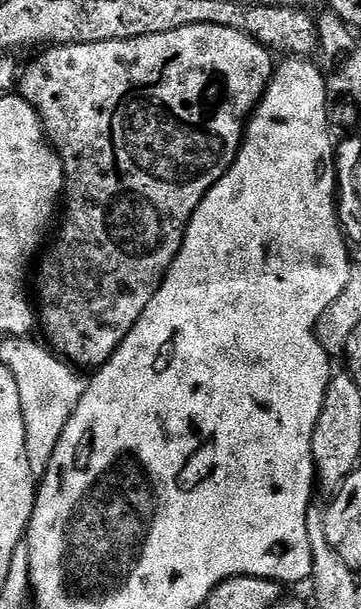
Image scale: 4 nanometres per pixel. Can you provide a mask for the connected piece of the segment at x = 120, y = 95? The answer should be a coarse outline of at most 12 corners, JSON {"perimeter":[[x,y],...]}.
{"perimeter":[[224,25],[48,46],[37,323],[98,369],[239,155],[272,52]]}

